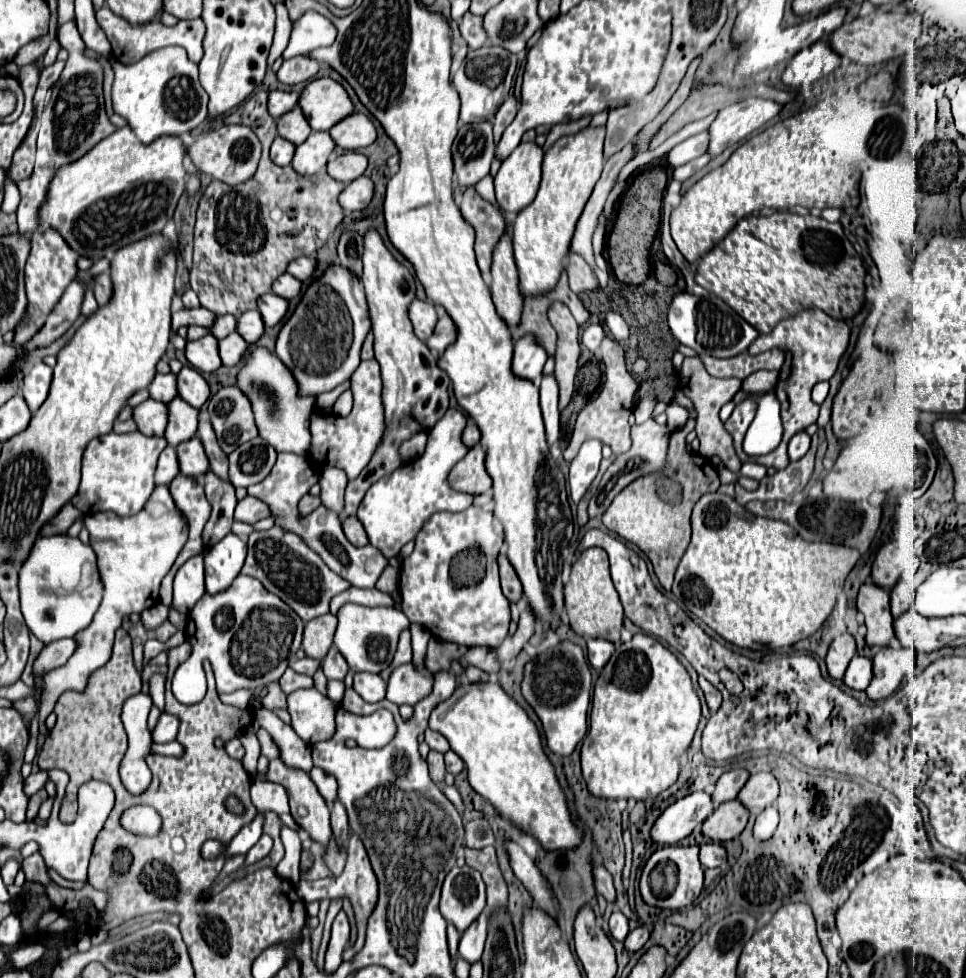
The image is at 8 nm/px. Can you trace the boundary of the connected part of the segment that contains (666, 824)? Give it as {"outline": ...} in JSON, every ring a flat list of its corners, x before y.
{"outline":[[694,792,668,806,654,822,650,836,656,844,676,844,692,834,714,810,710,794]]}

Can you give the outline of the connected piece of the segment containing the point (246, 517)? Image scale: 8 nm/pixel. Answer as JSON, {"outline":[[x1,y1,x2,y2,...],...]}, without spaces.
{"outline":[[246,496,242,500,238,500,236,512,234,512,234,520,238,522,246,522,246,524,256,524,262,518,268,518,270,510,266,508,266,504,254,496]]}

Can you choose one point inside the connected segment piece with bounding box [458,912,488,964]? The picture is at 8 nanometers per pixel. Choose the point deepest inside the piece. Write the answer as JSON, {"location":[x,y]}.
{"location":[472,942]}

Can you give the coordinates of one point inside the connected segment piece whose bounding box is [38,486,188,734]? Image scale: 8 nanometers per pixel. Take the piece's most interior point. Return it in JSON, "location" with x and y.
{"location":[134,553]}

